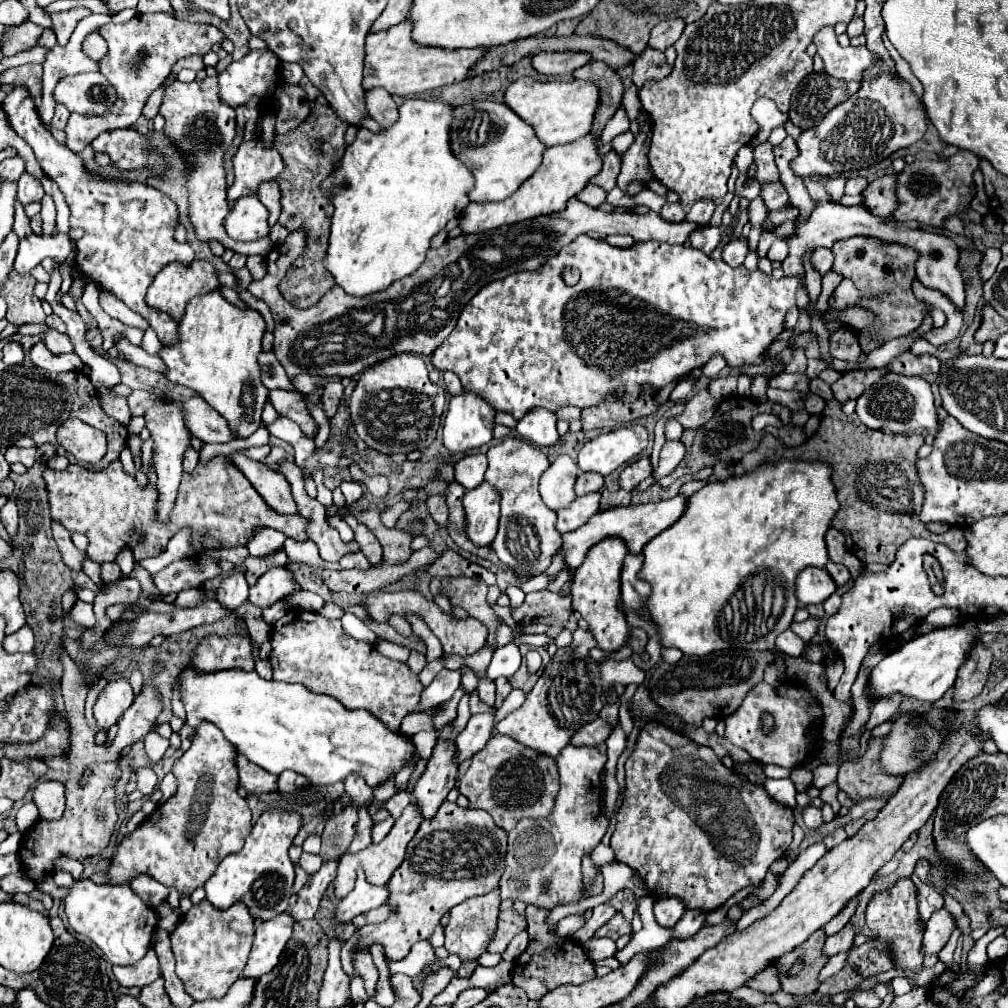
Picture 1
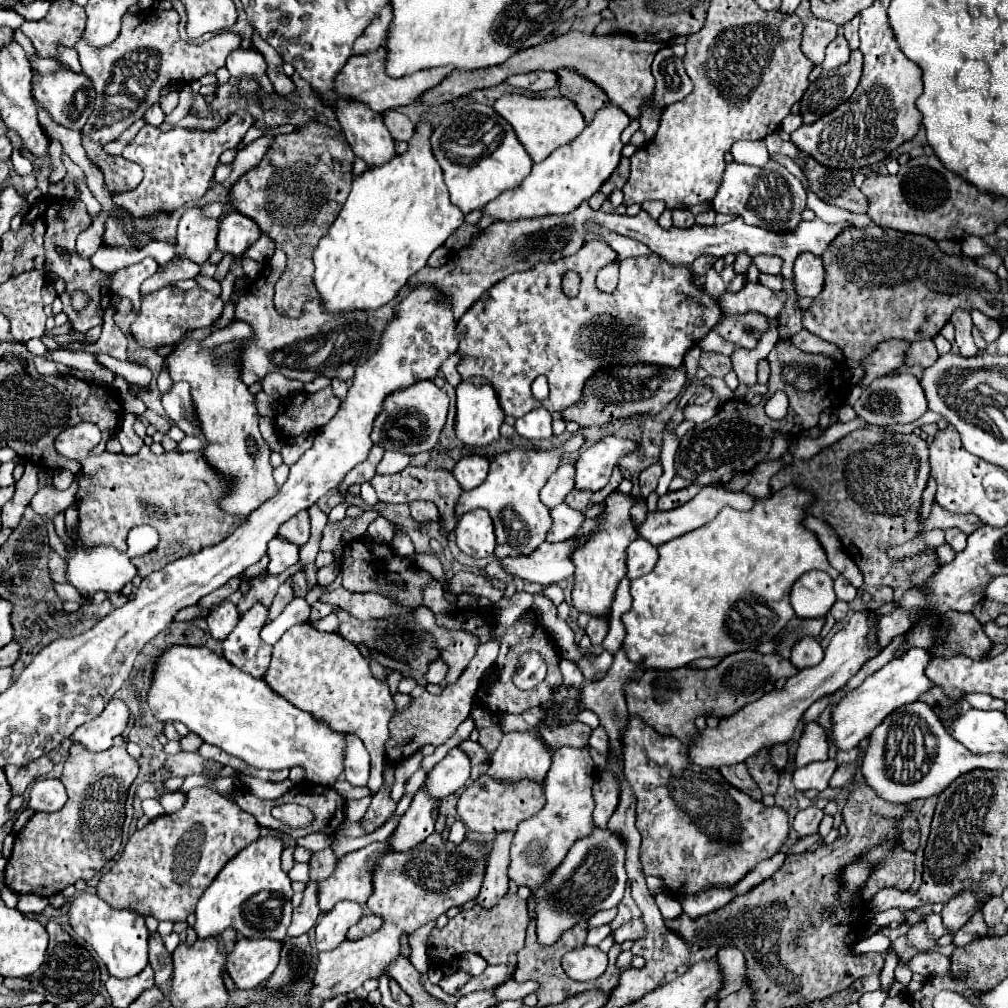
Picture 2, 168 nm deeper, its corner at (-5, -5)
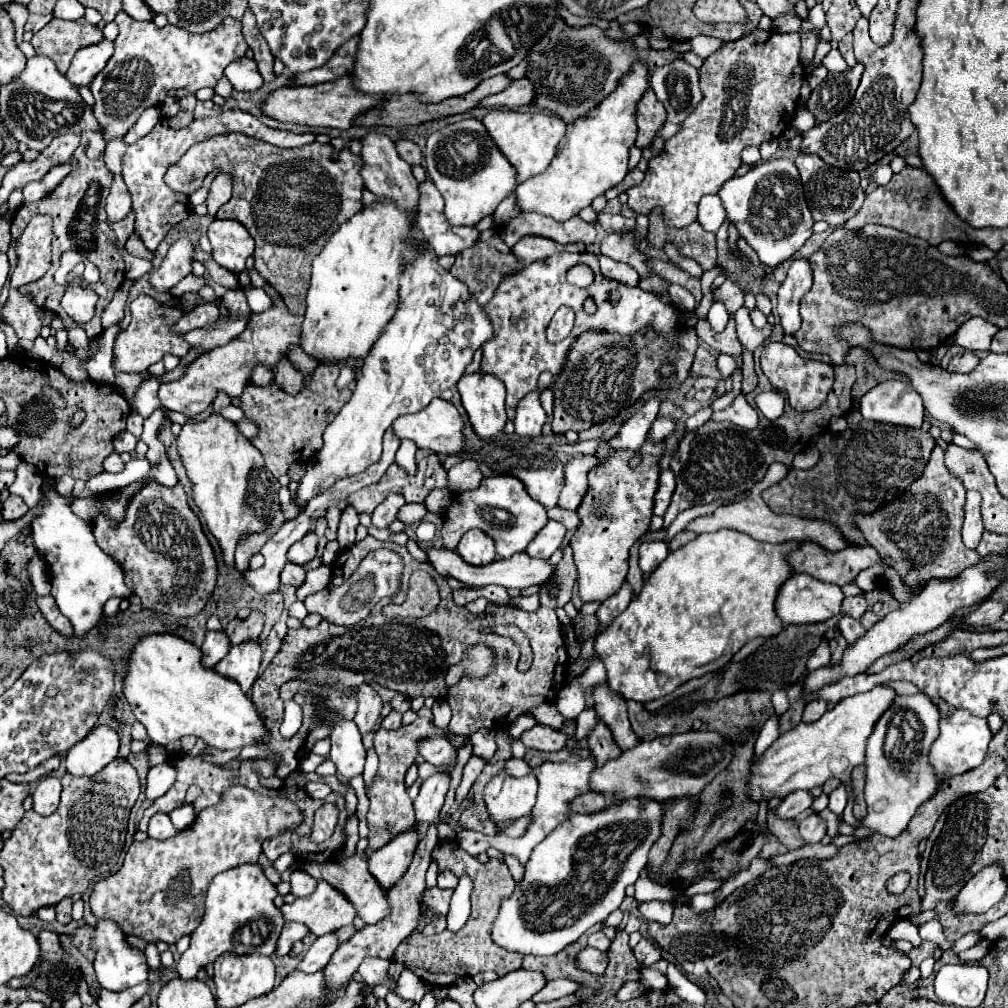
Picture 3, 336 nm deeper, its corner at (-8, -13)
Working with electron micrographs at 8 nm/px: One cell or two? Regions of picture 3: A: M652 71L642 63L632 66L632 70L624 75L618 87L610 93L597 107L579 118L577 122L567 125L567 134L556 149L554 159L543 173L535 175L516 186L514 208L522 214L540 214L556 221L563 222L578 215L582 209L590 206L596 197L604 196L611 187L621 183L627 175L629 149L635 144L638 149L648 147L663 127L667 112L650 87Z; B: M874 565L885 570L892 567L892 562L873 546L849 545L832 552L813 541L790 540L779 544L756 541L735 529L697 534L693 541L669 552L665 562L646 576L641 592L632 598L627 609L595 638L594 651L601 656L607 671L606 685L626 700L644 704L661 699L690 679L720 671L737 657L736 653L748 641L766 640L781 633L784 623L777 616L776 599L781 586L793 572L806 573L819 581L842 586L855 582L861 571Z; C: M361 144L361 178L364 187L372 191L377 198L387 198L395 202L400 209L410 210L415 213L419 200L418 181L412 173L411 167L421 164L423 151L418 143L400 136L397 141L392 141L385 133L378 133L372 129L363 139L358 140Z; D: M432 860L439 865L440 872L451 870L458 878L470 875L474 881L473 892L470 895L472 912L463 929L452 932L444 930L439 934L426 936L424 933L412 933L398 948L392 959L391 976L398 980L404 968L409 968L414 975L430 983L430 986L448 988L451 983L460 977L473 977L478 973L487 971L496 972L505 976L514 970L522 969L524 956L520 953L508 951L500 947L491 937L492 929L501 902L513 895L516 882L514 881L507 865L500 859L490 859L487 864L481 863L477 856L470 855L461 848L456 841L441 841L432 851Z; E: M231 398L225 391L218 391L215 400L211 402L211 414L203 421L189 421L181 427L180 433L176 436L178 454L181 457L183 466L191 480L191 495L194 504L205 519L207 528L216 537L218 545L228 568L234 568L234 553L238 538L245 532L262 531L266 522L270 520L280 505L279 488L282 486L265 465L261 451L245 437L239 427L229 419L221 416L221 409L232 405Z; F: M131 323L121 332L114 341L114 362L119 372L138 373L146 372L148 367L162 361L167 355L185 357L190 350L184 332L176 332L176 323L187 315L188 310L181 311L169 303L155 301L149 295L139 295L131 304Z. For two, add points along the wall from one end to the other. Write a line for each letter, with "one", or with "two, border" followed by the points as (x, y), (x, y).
A: two, border (649, 85), (635, 105), (634, 117), (637, 130), (634, 143)
B: two, border (800, 542), (798, 548), (787, 557), (794, 571)
C: two, border (394, 142), (396, 152), (412, 165)
D: one
E: one
F: one

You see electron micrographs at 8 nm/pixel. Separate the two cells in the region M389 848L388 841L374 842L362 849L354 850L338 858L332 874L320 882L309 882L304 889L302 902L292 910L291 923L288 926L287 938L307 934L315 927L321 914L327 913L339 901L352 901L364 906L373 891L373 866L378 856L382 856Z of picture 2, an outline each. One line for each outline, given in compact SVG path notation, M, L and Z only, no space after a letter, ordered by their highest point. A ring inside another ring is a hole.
M388 841L374 842L338 858L332 874L317 882L317 899L321 914L333 909L339 901L348 900L364 906L373 891L373 866L376 865L377 857L385 854L388 848Z
M309 882L303 892L302 902L292 910L291 923L288 926L287 938L307 934L315 927L321 916L317 899L317 882Z

